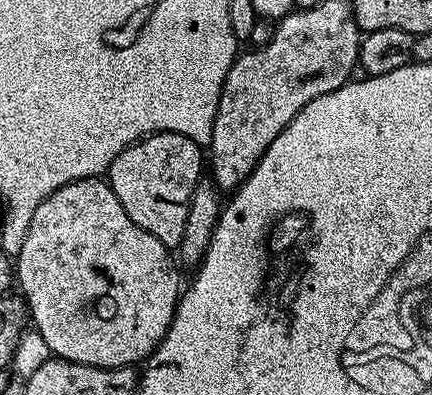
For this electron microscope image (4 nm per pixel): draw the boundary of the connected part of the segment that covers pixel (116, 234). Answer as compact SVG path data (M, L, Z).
M101 177L85 178L76 180L72 184L64 184L59 190L52 192L52 196L45 198L40 204L40 208L36 208L36 212L32 212L32 224L28 224L28 236L24 236L24 244L16 255L16 286L17 289L22 289L20 294L25 301L28 318L33 329L37 330L40 336L44 336L44 344L48 344L54 358L62 358L65 362L75 362L76 364L99 366L109 370L115 370L118 366L133 367L134 362L141 363L154 353L154 349L168 332L174 319L174 312L178 309L179 267L174 262L175 267L170 263L170 254L171 251L164 244L160 244L160 240L156 240L156 236L152 236L148 232L144 232L144 228L132 224L128 212L124 212L124 204L120 204L120 200L116 200L116 192L112 192L109 181L103 180Z

